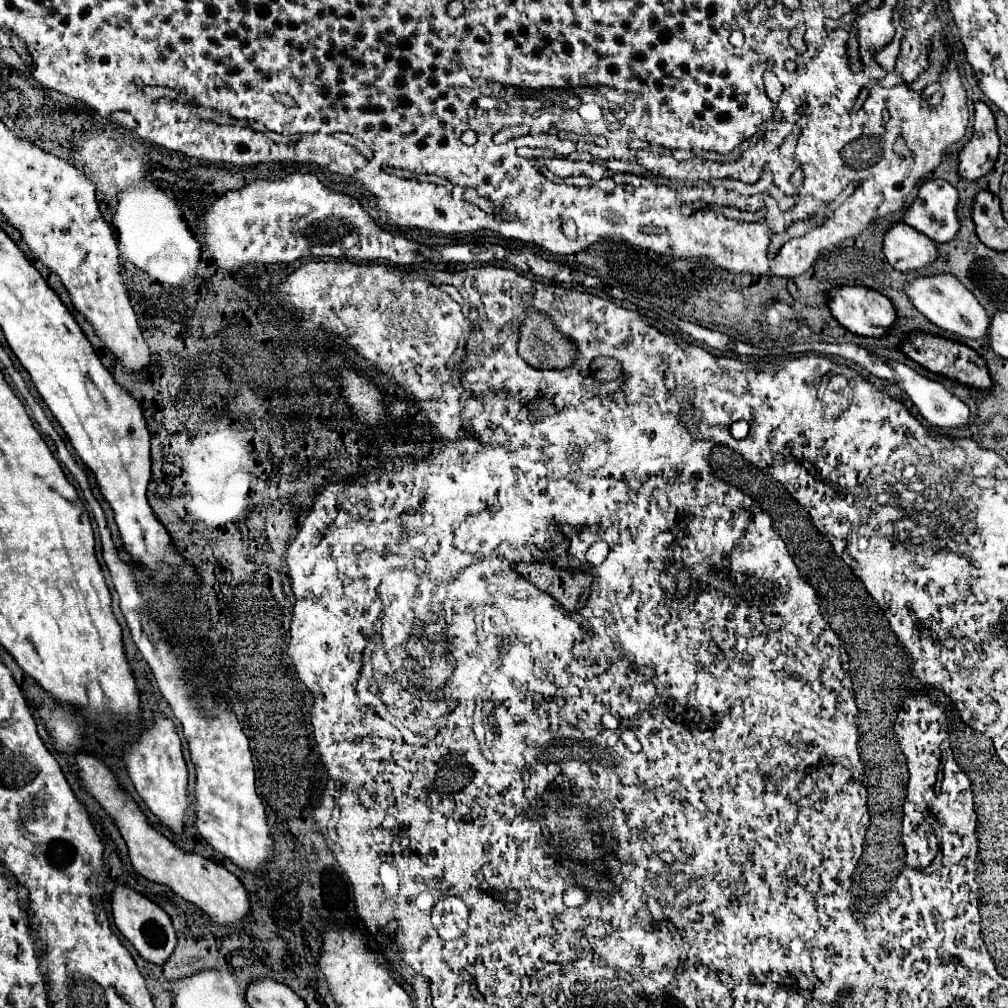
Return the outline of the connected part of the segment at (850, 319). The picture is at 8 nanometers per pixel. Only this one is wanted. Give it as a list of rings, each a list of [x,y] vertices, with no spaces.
[[[836,288],[828,294],[828,306],[834,318],[858,336],[884,338],[896,324],[896,308],[880,292],[868,288]]]

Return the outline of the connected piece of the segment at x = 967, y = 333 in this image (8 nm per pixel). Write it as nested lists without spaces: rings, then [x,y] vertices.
[[[938,274],[938,276],[920,276],[912,280],[906,288],[912,304],[922,312],[932,324],[936,324],[942,330],[948,330],[962,338],[984,338],[988,334],[990,318],[980,306],[980,302],[974,298],[974,294],[964,288],[952,274]]]

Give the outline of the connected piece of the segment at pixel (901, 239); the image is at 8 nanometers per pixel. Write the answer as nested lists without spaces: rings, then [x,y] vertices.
[[[896,224],[886,232],[884,254],[900,272],[922,270],[938,260],[936,242],[908,224]]]

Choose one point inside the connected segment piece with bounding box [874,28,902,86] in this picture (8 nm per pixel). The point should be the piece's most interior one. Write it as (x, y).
(887, 56)

